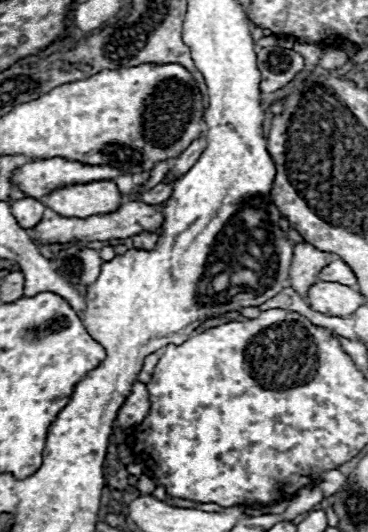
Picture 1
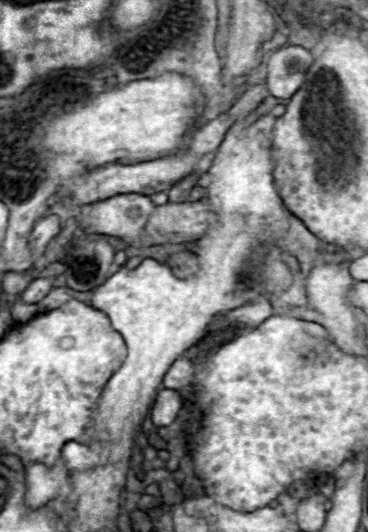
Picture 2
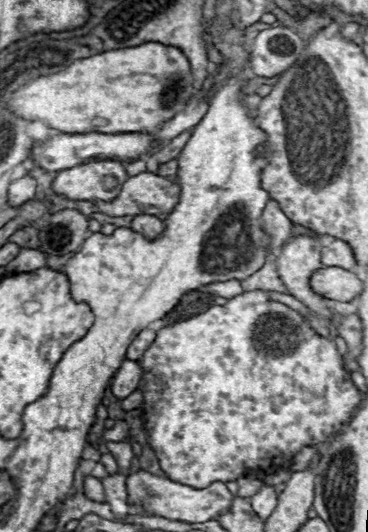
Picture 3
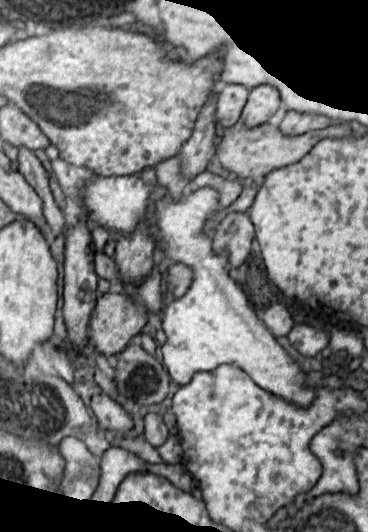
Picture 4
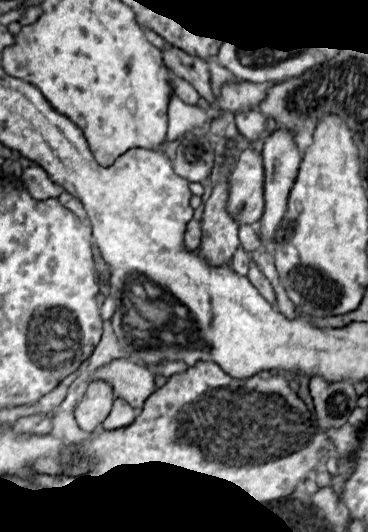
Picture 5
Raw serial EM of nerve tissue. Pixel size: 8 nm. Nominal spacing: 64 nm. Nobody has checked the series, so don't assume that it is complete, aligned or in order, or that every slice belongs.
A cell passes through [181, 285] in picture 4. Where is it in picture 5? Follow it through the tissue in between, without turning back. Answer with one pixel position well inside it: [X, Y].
[192, 240]

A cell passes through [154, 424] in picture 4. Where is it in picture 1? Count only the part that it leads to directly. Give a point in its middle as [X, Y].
[12, 287]

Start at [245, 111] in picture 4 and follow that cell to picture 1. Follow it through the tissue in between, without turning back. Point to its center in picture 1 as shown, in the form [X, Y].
[333, 299]

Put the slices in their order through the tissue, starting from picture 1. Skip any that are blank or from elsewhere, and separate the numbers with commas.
1, 5, 3, 2, 4

